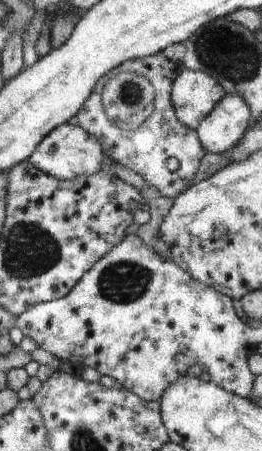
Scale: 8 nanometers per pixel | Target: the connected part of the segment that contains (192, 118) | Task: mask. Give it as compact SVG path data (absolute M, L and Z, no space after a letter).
M182 67L176 77L176 96L171 96L171 100L176 100L175 111L180 112L180 120L184 120L184 124L188 124L188 128L195 129L199 127L200 122L211 114L211 111L215 110L224 96L226 96L226 91L216 79L204 72Z

